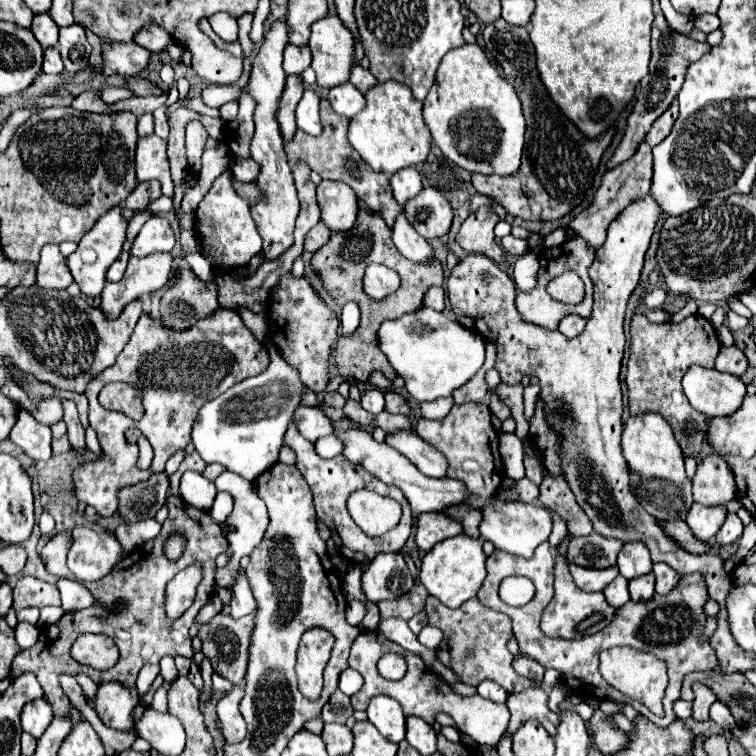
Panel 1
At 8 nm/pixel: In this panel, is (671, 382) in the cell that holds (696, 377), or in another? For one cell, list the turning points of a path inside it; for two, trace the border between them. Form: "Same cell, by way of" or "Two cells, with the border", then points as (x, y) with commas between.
Two cells, with the border (711, 418), (695, 410), (689, 404), (689, 399), (685, 396), (682, 389), (682, 379), (691, 366), (699, 365), (708, 369), (713, 369), (714, 367)

